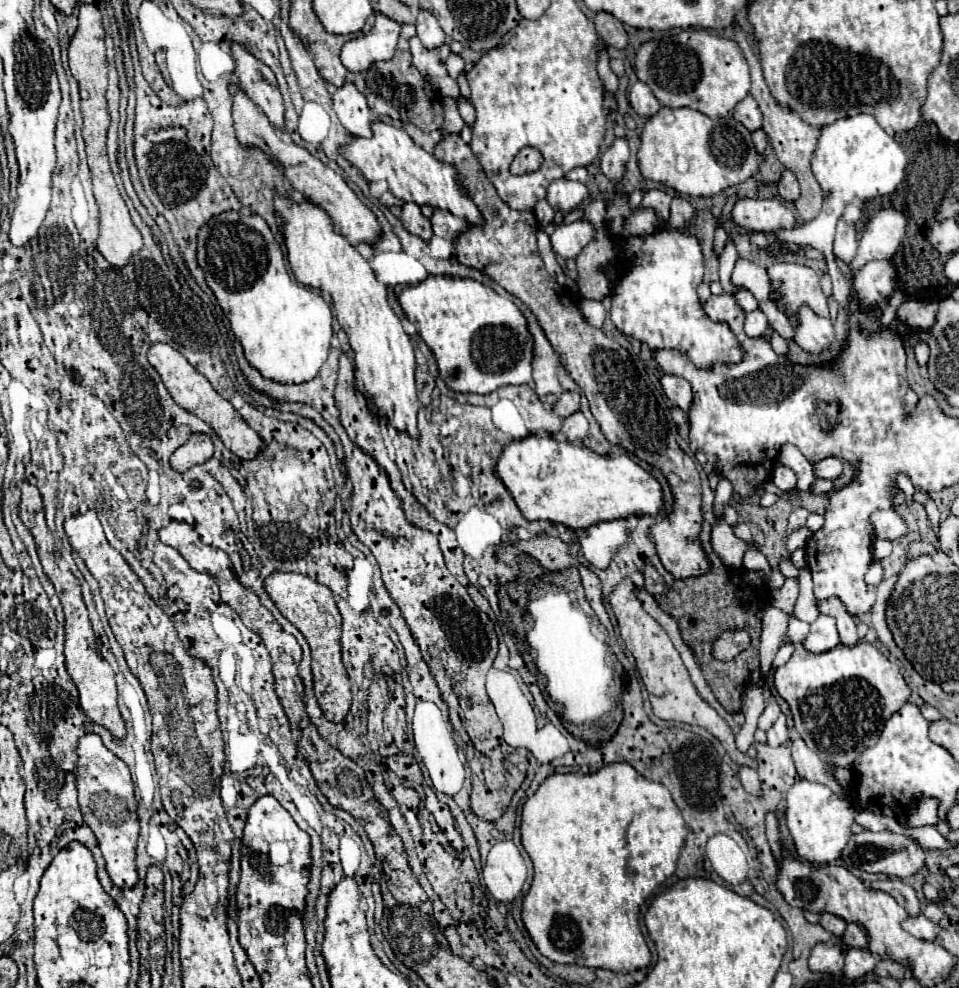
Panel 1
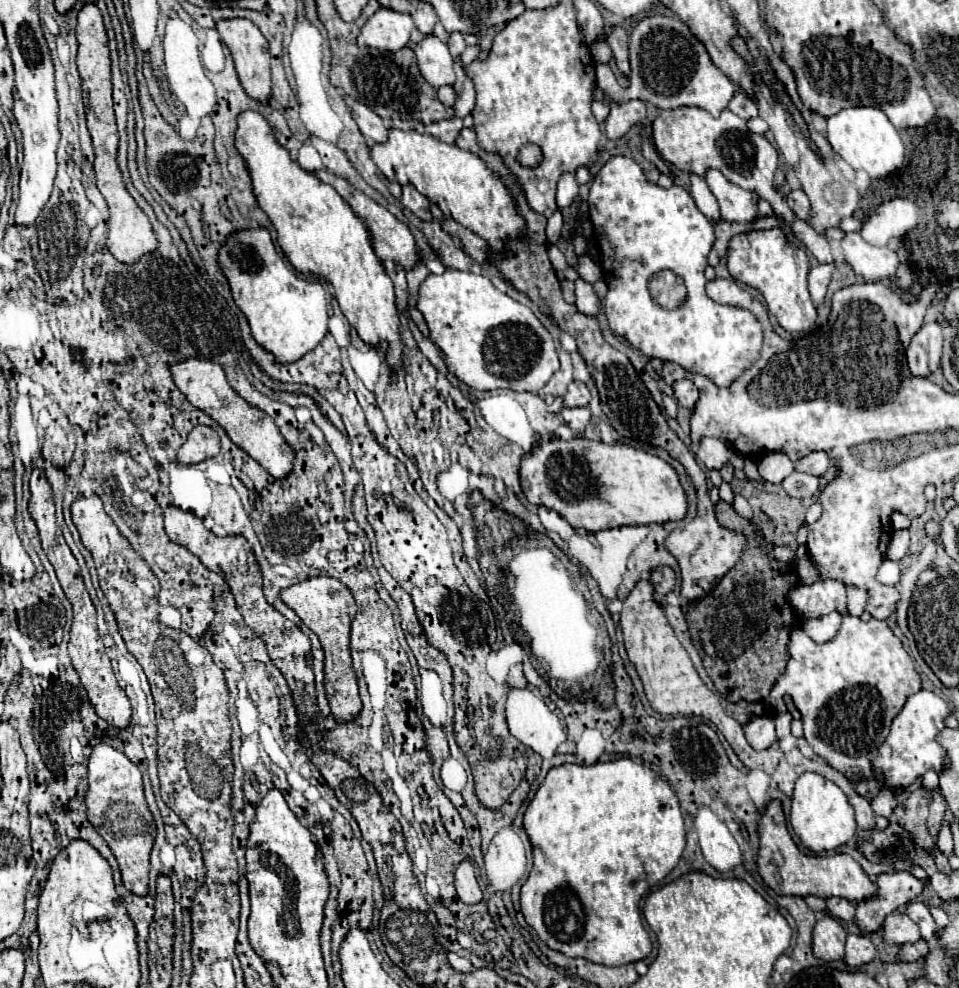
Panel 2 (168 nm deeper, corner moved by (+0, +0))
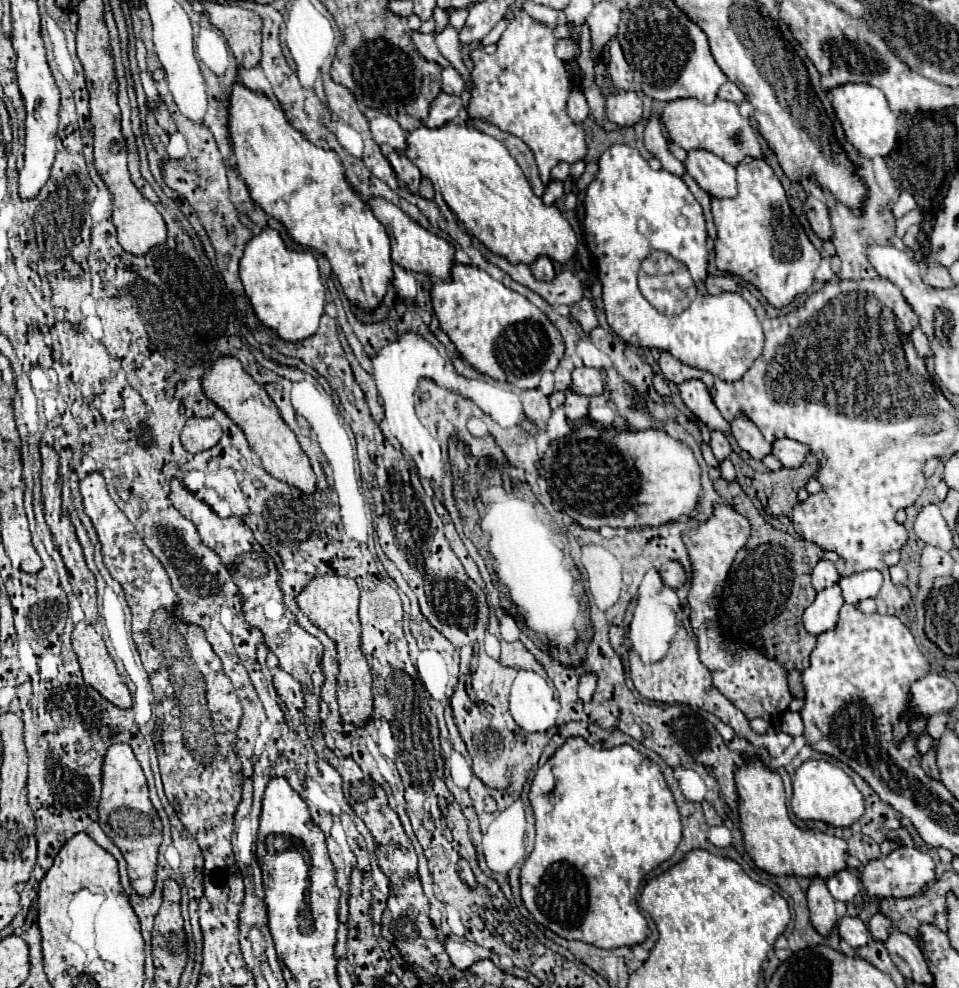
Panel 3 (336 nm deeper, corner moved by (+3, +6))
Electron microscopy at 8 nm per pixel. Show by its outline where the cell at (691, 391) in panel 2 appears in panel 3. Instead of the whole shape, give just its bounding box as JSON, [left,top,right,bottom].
[679,380,729,434]

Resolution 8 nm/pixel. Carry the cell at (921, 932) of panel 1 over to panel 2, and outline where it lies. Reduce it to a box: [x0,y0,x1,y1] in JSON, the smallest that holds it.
[884,912,922,944]

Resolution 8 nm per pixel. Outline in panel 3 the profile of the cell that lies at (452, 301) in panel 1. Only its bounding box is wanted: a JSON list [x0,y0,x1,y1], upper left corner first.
[431,264,563,388]

